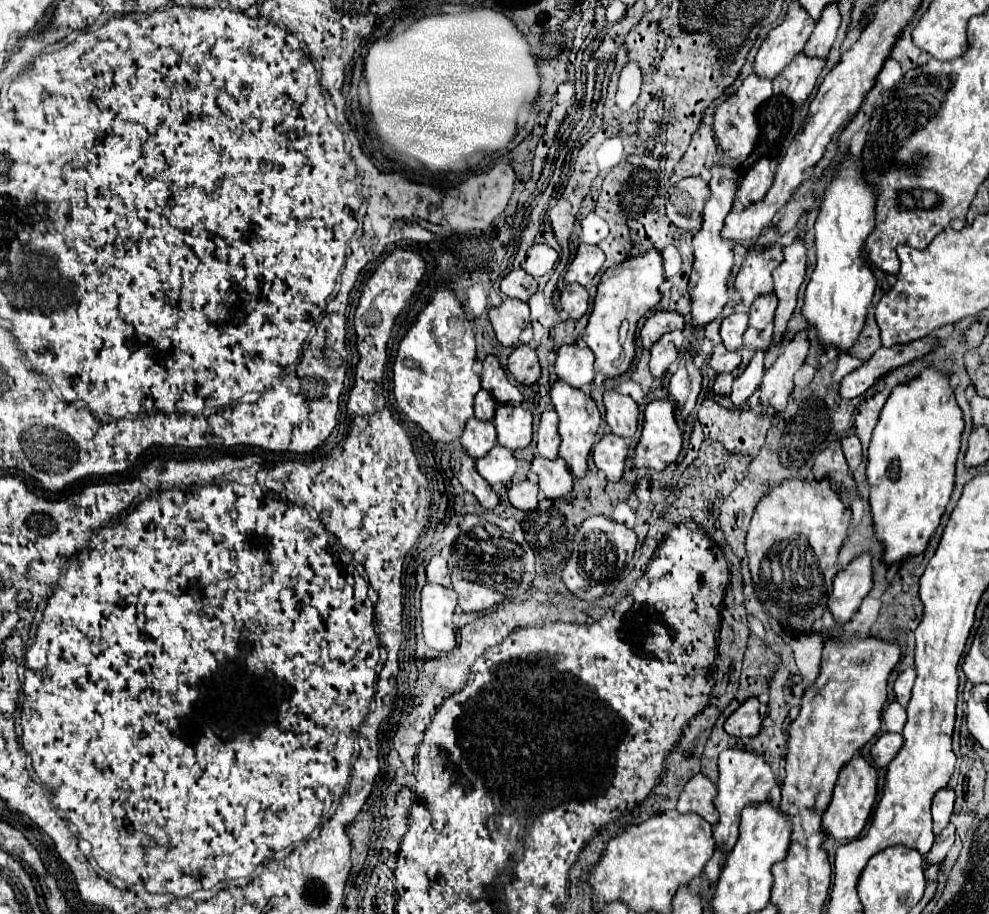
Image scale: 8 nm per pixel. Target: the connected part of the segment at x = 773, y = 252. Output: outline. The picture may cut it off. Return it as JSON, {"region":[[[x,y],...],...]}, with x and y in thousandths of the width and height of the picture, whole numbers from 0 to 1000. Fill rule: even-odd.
{"region":[[[783,267],[781,271],[770,271],[770,269],[764,269],[762,276],[758,276],[742,306],[742,315],[744,319],[750,324],[750,330],[752,335],[758,335],[762,330],[764,324],[768,322],[775,322],[775,319],[781,319],[781,295],[791,287],[791,269],[789,267]]]}

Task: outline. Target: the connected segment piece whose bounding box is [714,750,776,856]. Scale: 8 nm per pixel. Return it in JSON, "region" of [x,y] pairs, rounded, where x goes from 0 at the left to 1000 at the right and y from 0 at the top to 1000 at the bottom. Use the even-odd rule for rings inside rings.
{"region":[[[732,821],[728,825],[726,838],[728,838],[728,853],[726,853],[726,871],[724,871],[722,880],[728,891],[728,899],[722,906],[722,917],[724,917],[726,930],[732,937],[736,937],[746,917],[746,902],[748,902],[750,884],[758,877],[775,875],[779,862],[785,858],[785,851],[781,847],[779,838],[768,827],[752,823],[752,821]]]}

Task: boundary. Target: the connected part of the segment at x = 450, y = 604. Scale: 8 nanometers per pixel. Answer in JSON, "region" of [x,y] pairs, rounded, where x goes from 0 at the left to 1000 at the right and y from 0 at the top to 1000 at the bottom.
{"region":[[[431,639],[427,643],[427,691],[435,709],[455,713],[461,707],[457,674],[463,663],[463,650],[457,643]]]}

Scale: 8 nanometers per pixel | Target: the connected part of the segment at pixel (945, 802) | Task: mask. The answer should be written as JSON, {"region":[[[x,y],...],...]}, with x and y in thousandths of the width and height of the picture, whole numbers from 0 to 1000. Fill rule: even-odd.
{"region":[[[952,862],[942,875],[942,895],[944,895],[944,912],[950,912],[959,902],[963,893],[967,869],[963,862]]]}

